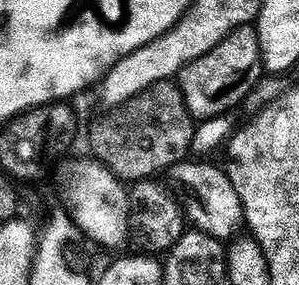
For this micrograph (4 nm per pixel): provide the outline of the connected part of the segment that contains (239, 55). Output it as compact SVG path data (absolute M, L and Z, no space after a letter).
M248 24L232 31L232 35L212 47L208 55L200 55L200 59L185 65L176 78L176 84L182 90L184 103L195 122L201 123L215 117L226 117L229 109L236 108L257 87L261 77L264 77L264 66L258 30L253 24Z

